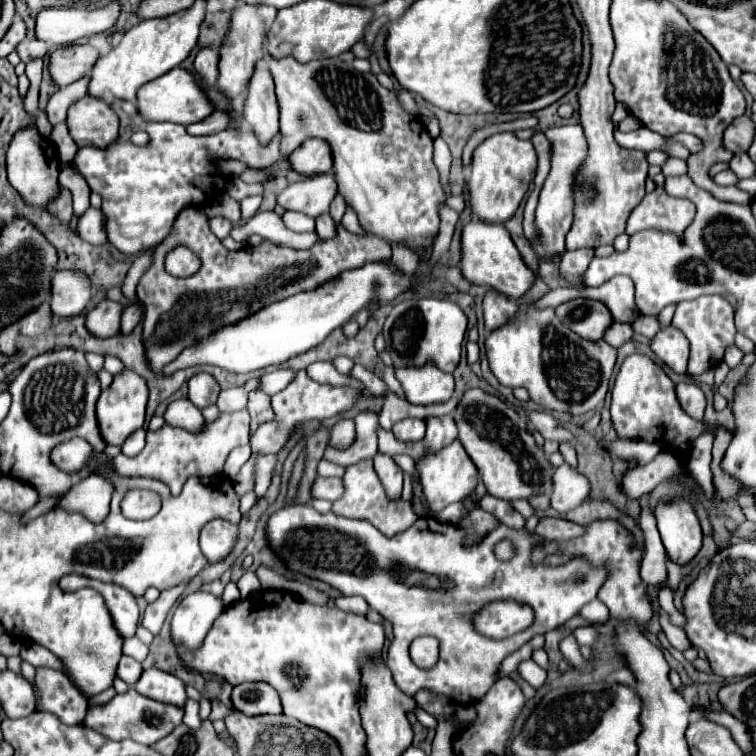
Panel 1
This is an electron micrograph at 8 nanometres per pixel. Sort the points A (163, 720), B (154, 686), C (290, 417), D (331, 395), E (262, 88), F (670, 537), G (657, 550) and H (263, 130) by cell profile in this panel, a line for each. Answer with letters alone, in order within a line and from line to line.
A
B
C D
E H
F
G

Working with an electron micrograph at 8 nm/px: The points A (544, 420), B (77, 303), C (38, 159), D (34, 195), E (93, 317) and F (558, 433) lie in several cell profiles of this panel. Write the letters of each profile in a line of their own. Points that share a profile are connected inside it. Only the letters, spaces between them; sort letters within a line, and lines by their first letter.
A F
B
C D
E

